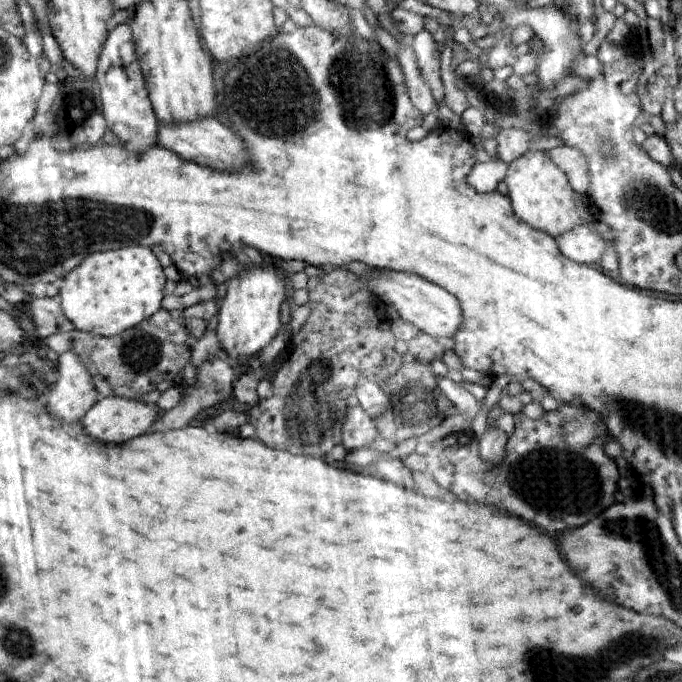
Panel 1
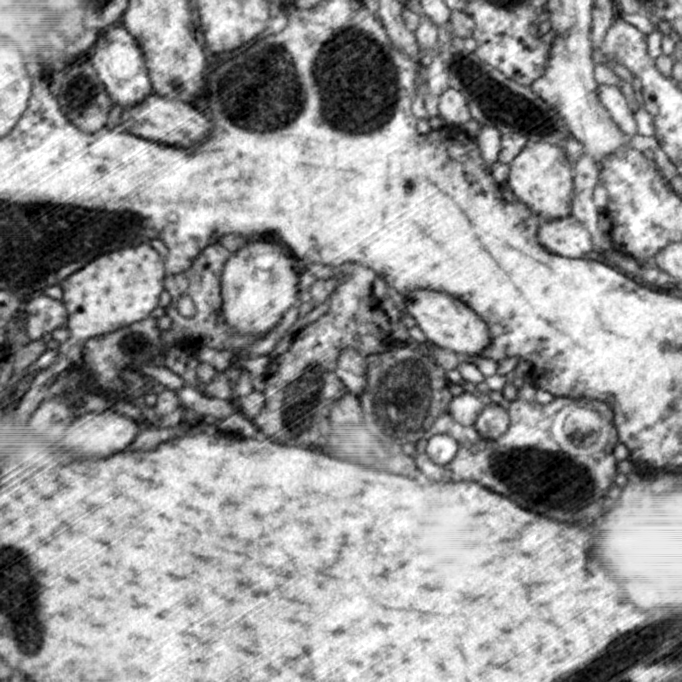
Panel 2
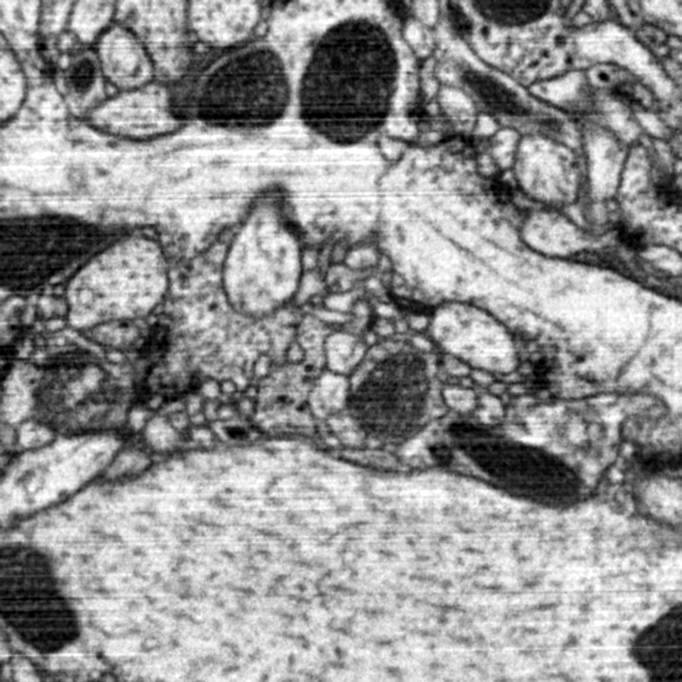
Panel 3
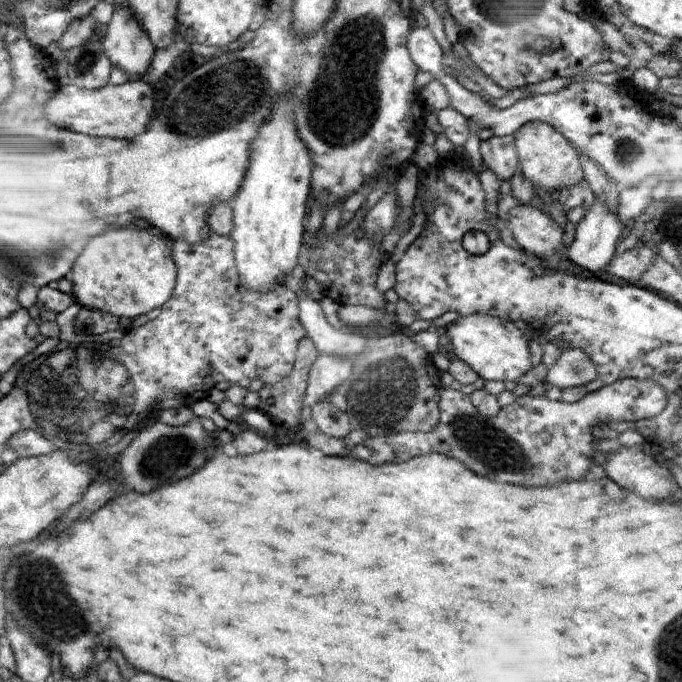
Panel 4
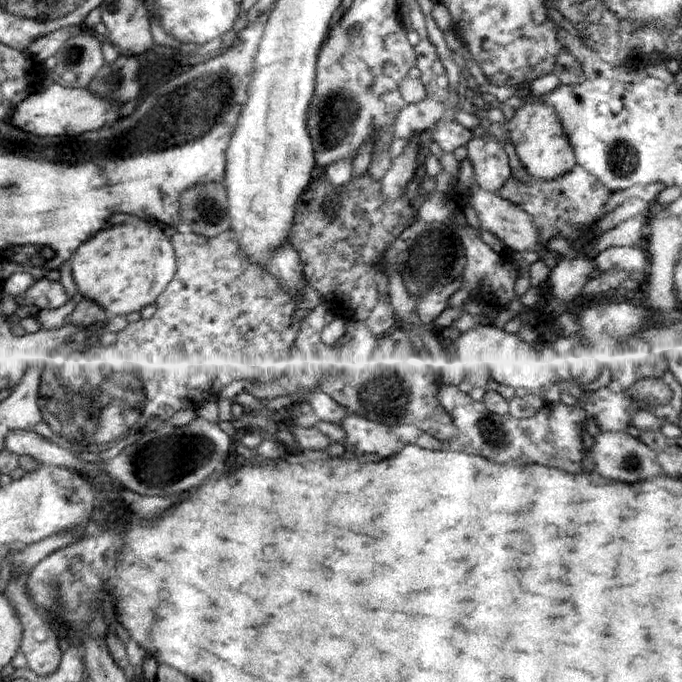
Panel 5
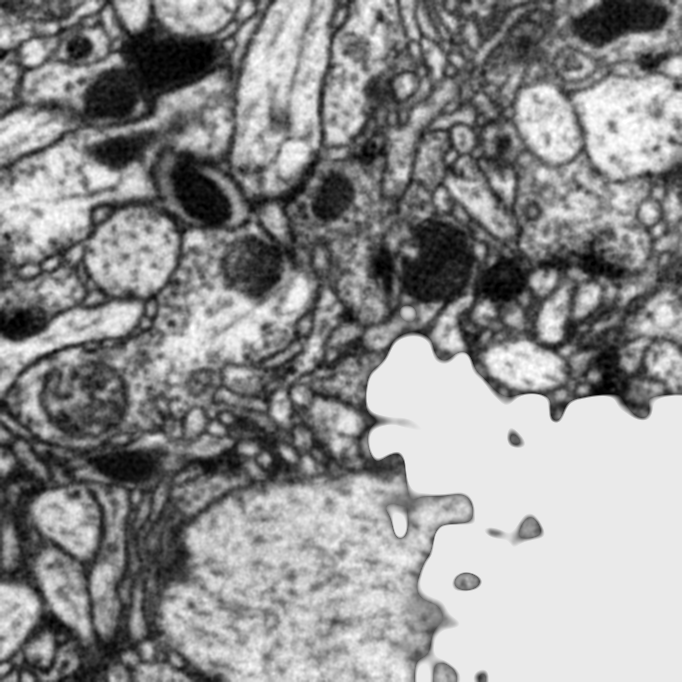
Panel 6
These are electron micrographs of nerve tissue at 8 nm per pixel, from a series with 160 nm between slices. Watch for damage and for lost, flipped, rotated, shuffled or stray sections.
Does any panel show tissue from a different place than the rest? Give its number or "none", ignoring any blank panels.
none

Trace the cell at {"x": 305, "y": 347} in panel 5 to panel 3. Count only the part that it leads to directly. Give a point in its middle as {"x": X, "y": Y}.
{"x": 330, "y": 394}

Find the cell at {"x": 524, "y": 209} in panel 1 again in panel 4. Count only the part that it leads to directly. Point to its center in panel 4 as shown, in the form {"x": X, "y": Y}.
{"x": 547, "y": 159}

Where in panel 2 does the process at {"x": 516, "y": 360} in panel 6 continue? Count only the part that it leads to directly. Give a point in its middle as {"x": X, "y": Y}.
{"x": 449, "y": 323}

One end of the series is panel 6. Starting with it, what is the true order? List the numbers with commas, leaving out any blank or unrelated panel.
6, 5, 4, 3, 2, 1

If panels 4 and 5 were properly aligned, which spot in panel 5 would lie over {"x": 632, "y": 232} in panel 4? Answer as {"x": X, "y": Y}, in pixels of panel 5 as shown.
{"x": 625, "y": 232}

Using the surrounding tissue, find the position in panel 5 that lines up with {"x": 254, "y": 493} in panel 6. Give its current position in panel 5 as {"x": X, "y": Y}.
{"x": 261, "y": 493}

